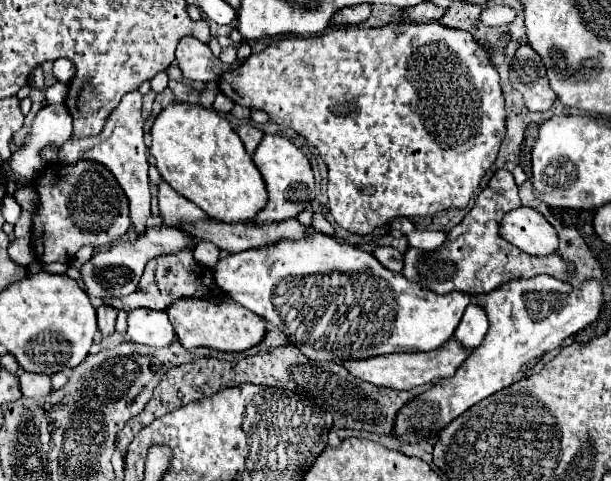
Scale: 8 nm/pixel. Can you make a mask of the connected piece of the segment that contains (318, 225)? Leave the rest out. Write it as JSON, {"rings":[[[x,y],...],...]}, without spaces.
{"rings":[[[315,215],[315,219],[313,219],[313,227],[315,227],[315,231],[319,231],[319,233],[325,233],[325,235],[331,235],[331,237],[337,237],[337,233],[335,233],[335,229],[333,229],[333,225],[323,217],[323,215]]]}

